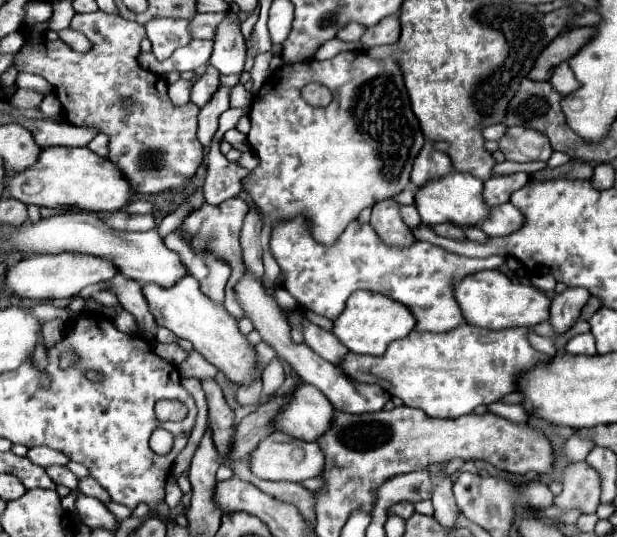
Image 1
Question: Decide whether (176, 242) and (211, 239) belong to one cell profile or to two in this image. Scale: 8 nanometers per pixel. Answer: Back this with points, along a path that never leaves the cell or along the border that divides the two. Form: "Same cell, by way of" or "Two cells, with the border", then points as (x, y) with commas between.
Two cells, with the border (178, 230), (184, 237), (187, 245), (195, 253), (212, 253), (215, 257), (226, 261), (227, 265), (231, 268), (231, 274), (224, 292), (224, 304)

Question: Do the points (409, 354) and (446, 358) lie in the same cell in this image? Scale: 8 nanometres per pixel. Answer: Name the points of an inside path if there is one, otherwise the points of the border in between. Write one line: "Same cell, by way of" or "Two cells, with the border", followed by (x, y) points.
Same cell, by way of (427, 361)

